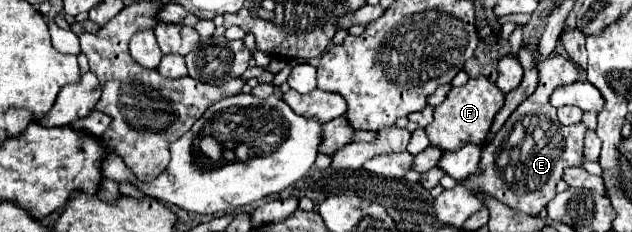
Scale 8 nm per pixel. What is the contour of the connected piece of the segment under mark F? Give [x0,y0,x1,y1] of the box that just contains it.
[426,76,504,150]

